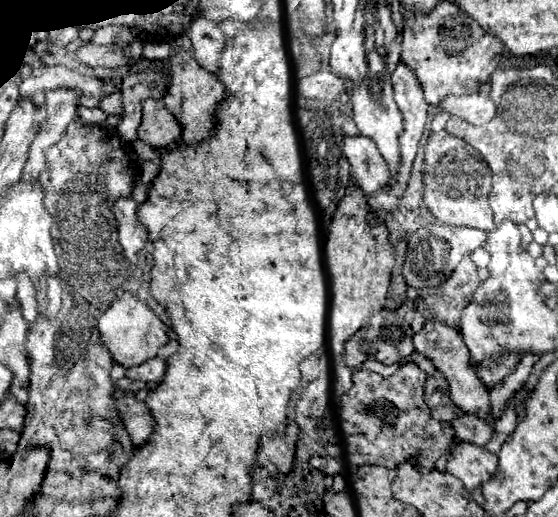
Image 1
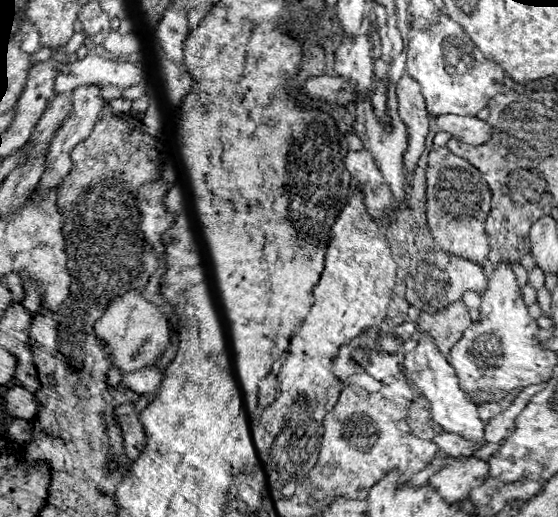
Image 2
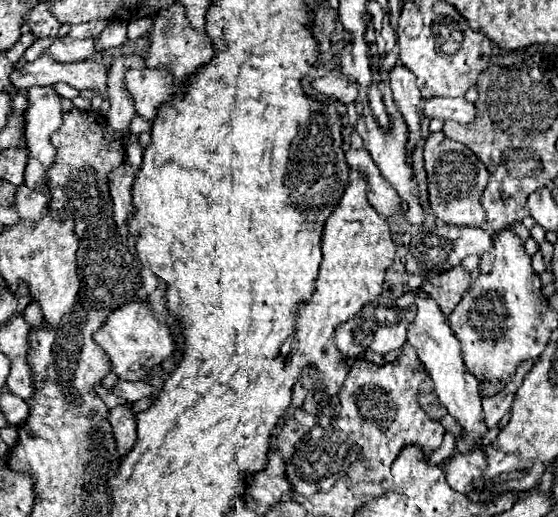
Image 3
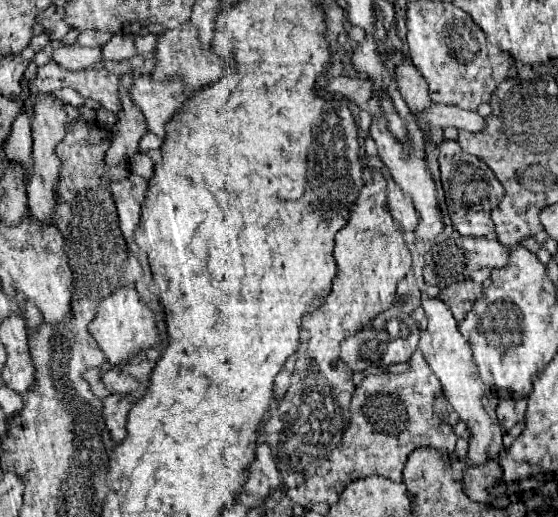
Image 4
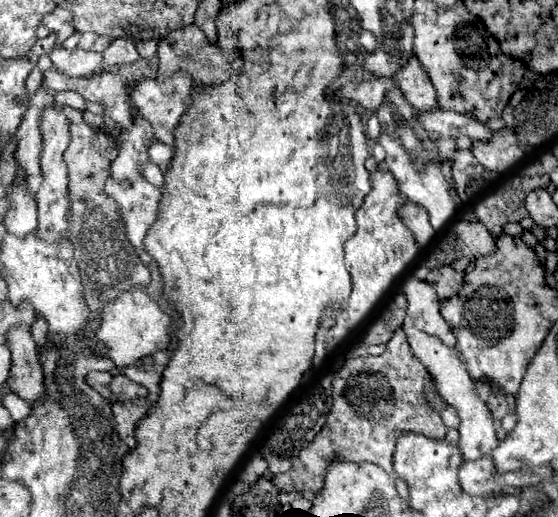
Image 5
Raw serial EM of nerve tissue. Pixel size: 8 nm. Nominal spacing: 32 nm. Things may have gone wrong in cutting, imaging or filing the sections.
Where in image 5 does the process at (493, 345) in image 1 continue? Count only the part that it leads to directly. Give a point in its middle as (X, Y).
(506, 306)

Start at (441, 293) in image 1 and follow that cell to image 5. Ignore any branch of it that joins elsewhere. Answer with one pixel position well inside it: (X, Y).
(447, 281)

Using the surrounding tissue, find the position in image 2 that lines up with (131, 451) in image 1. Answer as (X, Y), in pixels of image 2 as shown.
(124, 469)

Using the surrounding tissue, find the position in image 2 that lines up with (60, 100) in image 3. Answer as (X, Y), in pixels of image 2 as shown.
(98, 104)

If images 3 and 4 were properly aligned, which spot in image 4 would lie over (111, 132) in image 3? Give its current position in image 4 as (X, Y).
(118, 145)

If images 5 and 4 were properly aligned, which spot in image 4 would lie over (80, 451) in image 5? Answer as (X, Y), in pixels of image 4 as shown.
(72, 444)

